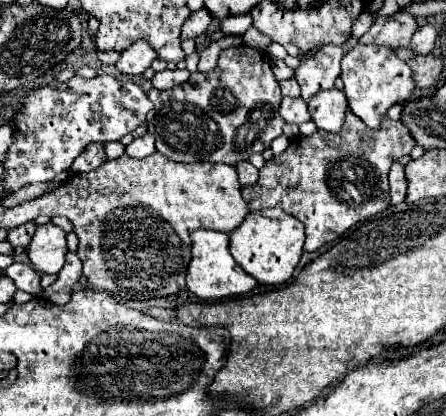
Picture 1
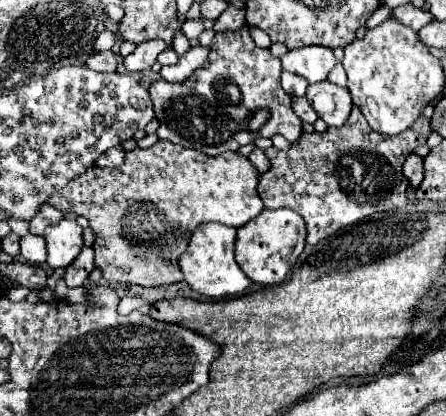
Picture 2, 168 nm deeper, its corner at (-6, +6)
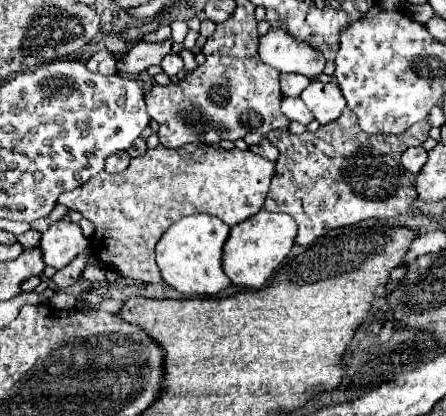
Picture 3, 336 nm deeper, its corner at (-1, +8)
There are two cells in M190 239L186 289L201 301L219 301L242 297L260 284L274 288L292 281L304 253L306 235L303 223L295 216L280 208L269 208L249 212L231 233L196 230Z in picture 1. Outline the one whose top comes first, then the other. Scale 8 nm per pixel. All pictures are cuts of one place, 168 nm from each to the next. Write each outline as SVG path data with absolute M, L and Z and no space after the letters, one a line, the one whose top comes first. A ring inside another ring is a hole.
M280 208L249 212L241 224L228 235L230 254L245 272L257 280L258 285L284 287L292 281L293 272L304 253L306 239L304 225L295 216Z
M196 230L190 235L191 257L187 270L186 289L201 301L219 301L228 297L242 297L258 286L230 254L229 235L214 230Z

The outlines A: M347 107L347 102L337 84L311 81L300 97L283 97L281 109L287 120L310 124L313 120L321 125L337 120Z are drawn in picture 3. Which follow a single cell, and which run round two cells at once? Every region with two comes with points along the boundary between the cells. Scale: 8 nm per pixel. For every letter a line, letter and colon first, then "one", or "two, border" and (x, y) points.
A: two, border (298, 97), (309, 109), (314, 119)

